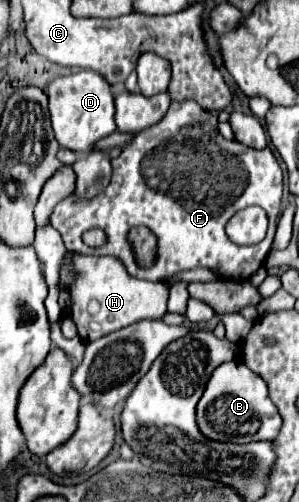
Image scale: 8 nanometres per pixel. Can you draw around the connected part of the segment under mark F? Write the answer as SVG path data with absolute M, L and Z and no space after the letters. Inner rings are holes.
M193 100L183 102L171 102L171 108L167 110L167 116L155 124L155 128L147 128L147 132L139 132L131 144L127 144L119 158L113 160L113 174L109 186L99 192L93 198L81 198L77 200L73 194L61 200L53 212L51 212L51 226L59 230L65 248L69 252L79 254L93 254L93 256L115 256L119 258L131 276L139 280L151 280L161 282L167 276L173 276L177 272L189 270L189 268L211 268L221 278L231 280L249 280L265 262L277 228L277 218L282 212L283 171L277 158L269 148L247 148L245 144L239 144L237 140L225 140L221 134L211 134L207 138L207 120L201 114L201 108ZM247 206L261 206L267 210L269 216L269 232L263 242L255 246L237 246L233 244L225 234L227 220L239 210ZM137 226L147 226L151 232L155 232L155 238L159 240L159 252L155 256L155 264L149 270L141 270L139 264L135 264L135 256L131 252L127 232ZM91 228L101 228L107 236L107 242L99 248L91 248L83 242L83 232Z

